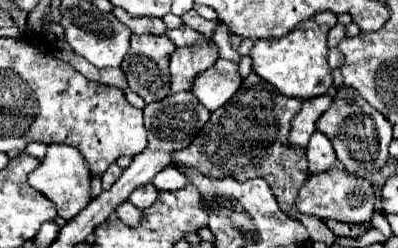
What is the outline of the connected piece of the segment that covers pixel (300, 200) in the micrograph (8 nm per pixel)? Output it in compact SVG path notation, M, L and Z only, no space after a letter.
M329 169L311 175L299 189L295 207L305 215L315 215L319 219L337 219L341 223L369 223L375 209L375 193L367 179L355 177L343 169Z

